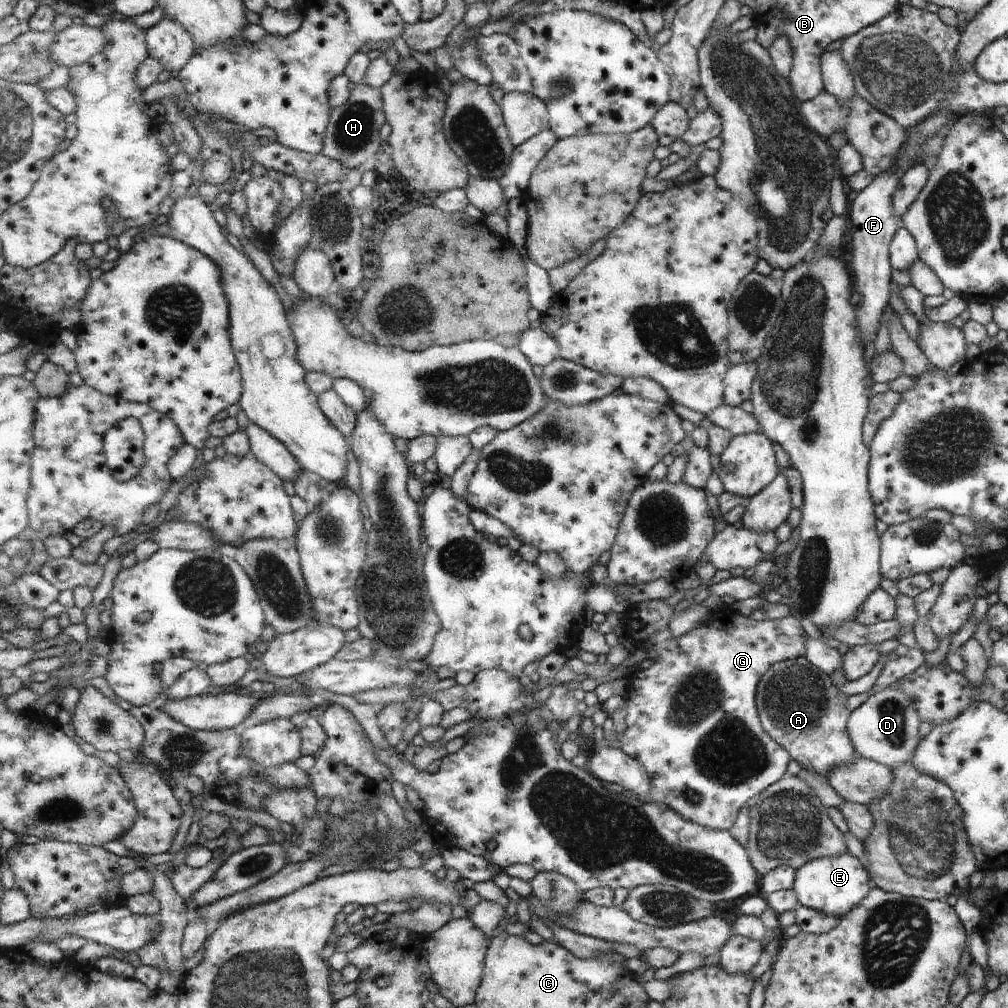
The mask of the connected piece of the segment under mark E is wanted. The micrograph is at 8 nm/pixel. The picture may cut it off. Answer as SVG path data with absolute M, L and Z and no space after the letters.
M847 851L837 856L819 857L804 862L794 871L795 878L791 889L797 904L824 912L829 916L841 918L867 896L871 887L863 865Z

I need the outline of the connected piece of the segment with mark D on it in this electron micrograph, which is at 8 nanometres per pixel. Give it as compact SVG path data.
M893 684L871 693L855 707L847 717L845 732L857 756L873 760L889 769L896 764L907 762L907 754L913 752L921 740L917 736L920 723L917 714L910 707L910 700Z

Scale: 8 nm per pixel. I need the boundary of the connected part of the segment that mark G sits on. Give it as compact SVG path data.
M657 599L654 601L645 601L643 605L632 606L629 613L625 614L626 618L621 623L624 634L634 643L637 648L645 648L649 652L647 658L653 660L651 668L643 670L643 674L639 674L633 680L633 688L626 689L626 699L628 711L625 716L626 731L620 738L623 749L629 756L640 760L647 769L648 775L651 779L652 789L650 790L650 797L653 803L665 805L670 809L676 810L683 815L687 820L700 824L705 828L717 829L718 831L727 831L727 829L735 822L735 817L741 806L744 806L753 796L764 791L769 785L777 782L786 772L785 767L787 762L791 759L788 752L781 748L776 742L773 742L767 736L767 733L760 727L757 711L754 703L755 687L759 682L759 678L764 674L769 665L773 663L784 661L785 659L795 659L799 652L804 652L803 635L801 627L796 618L793 616L783 617L782 619L763 619L762 621L745 620L745 626L733 626L733 622L729 620L719 620L715 622L710 616L706 622L696 629L685 633L685 636L673 636L671 628L669 628L669 620L673 617L673 608L675 606L675 599L667 602L665 599Z

